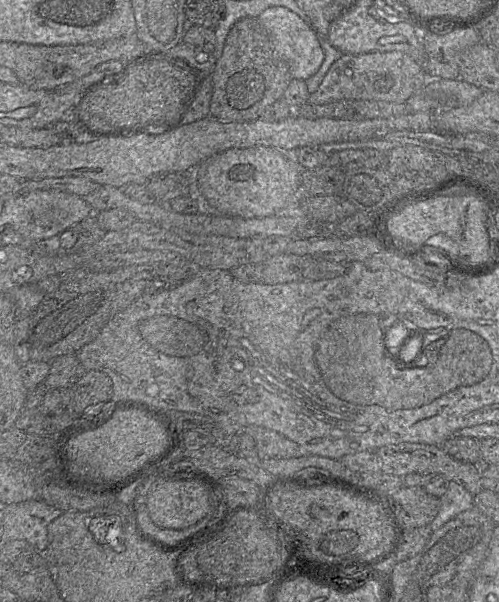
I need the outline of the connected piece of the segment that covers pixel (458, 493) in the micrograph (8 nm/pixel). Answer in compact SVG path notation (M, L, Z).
M449 482L447 491L440 497L440 510L434 520L429 524L432 531L434 532L441 528L459 513L474 508L473 498L474 496L463 486L456 482Z

